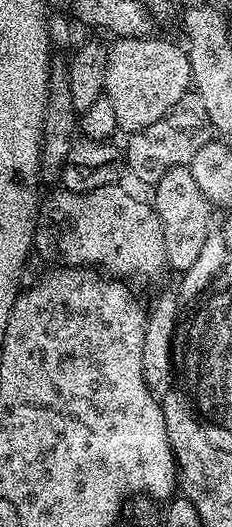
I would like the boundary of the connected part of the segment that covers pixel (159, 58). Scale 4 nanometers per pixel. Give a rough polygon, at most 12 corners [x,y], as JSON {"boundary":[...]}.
{"boundary":[[153,37],[109,46],[106,96],[123,134],[191,88],[187,50]]}

